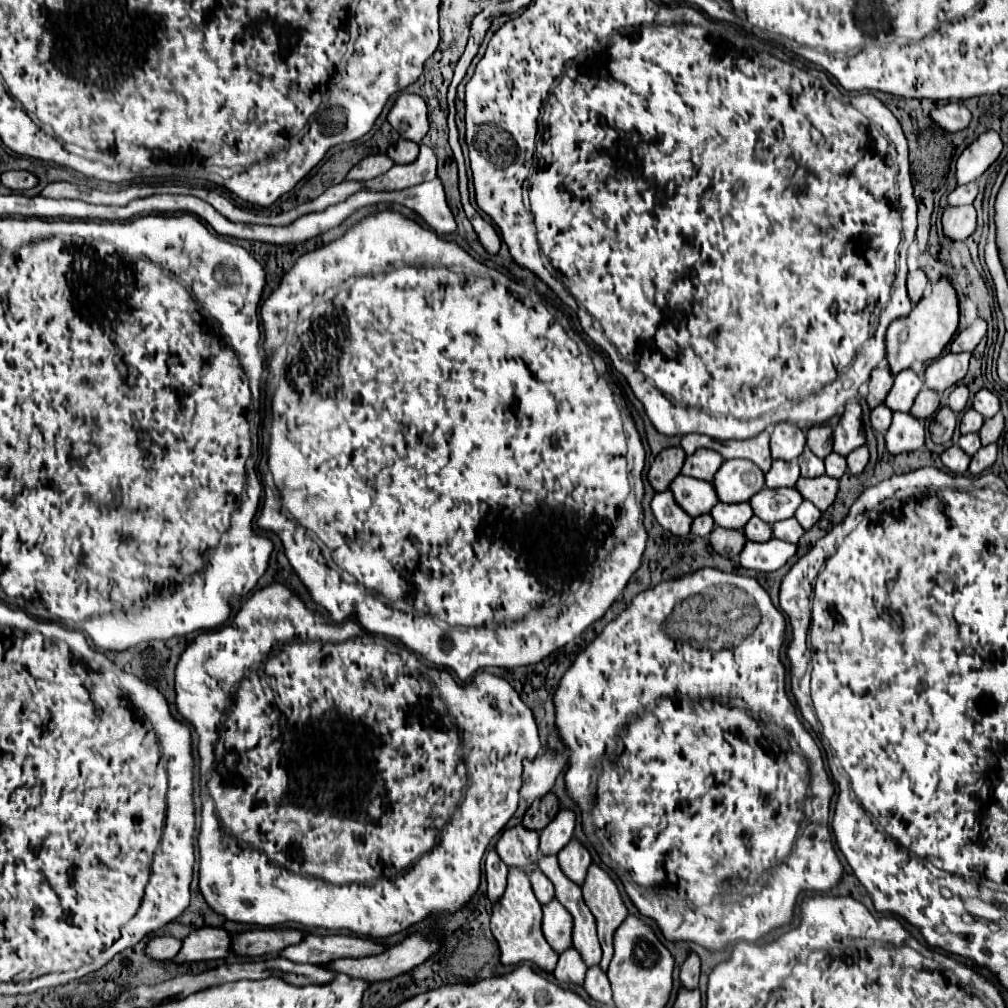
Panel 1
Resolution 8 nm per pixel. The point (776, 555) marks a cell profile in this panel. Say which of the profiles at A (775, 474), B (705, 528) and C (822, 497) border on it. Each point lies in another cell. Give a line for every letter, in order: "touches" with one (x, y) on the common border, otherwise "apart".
A: apart
B: apart
C: apart

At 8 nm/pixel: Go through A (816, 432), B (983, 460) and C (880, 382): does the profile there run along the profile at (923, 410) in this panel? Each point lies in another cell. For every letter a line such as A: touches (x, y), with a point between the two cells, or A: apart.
A: apart
B: apart
C: apart

